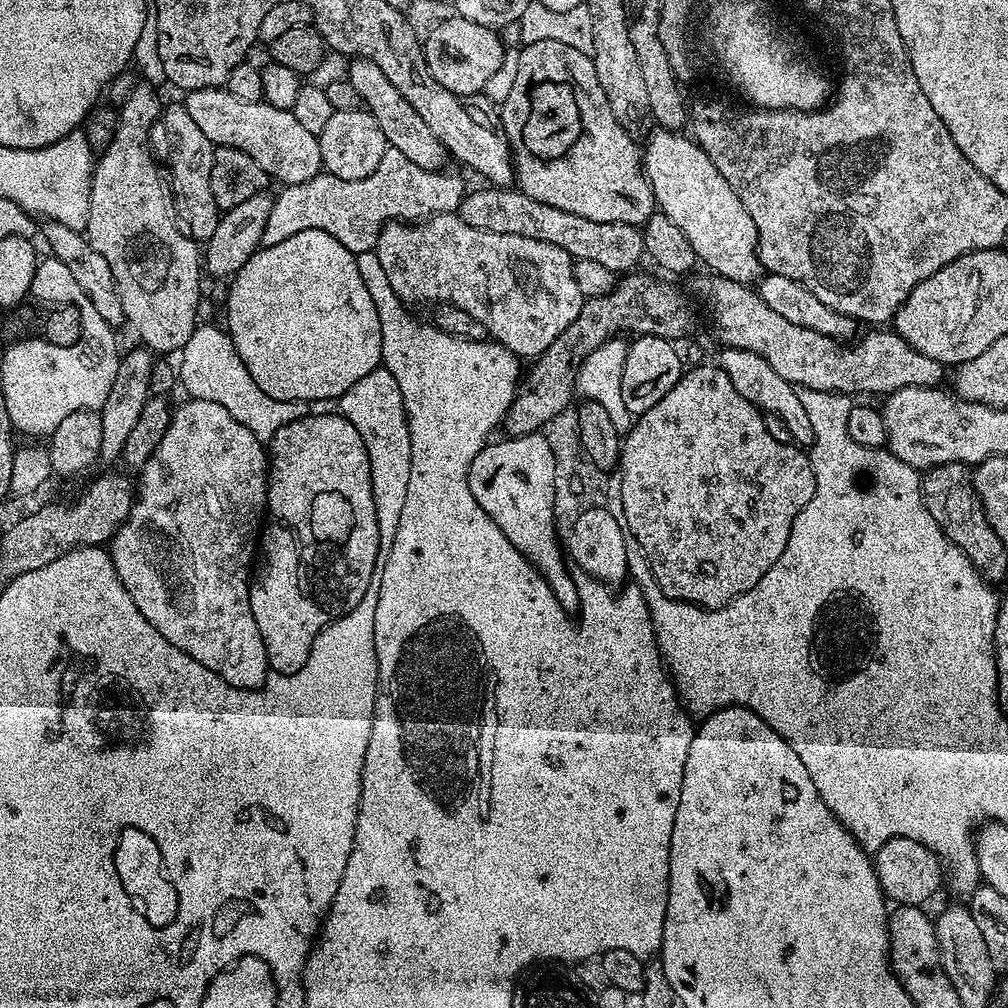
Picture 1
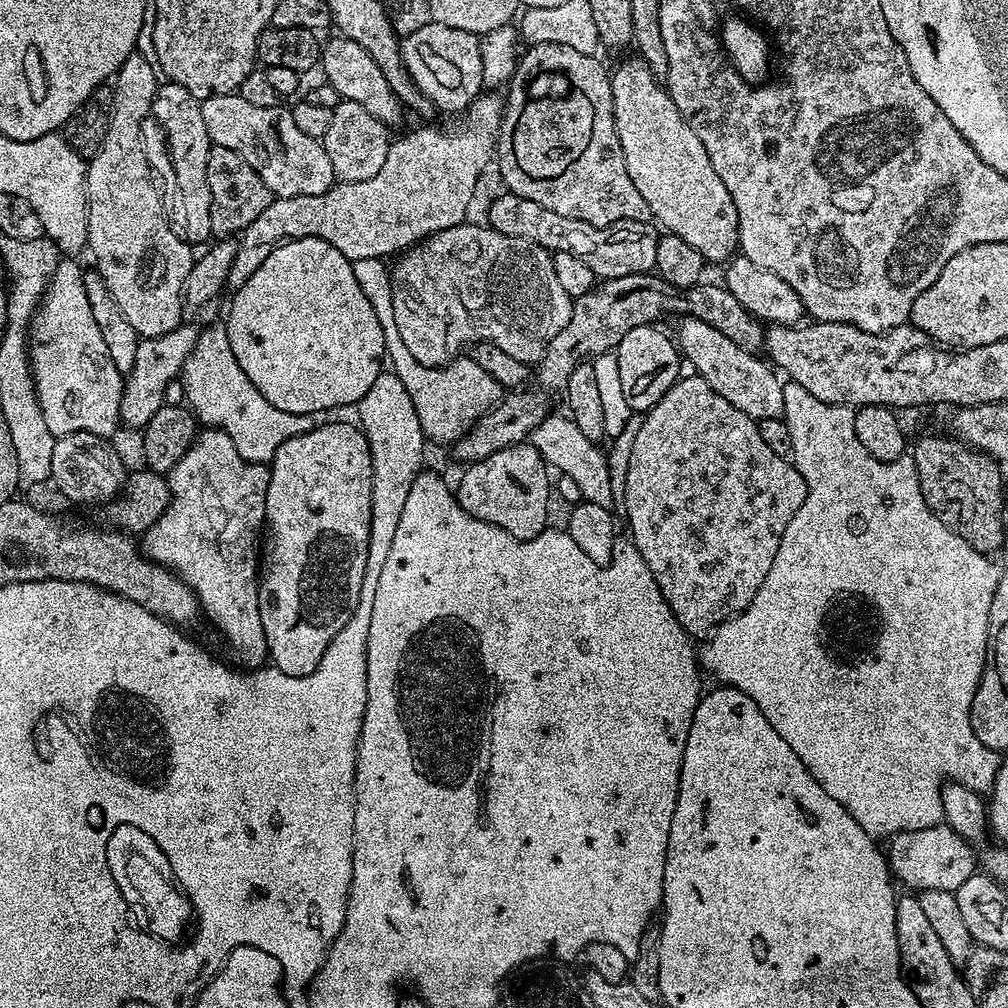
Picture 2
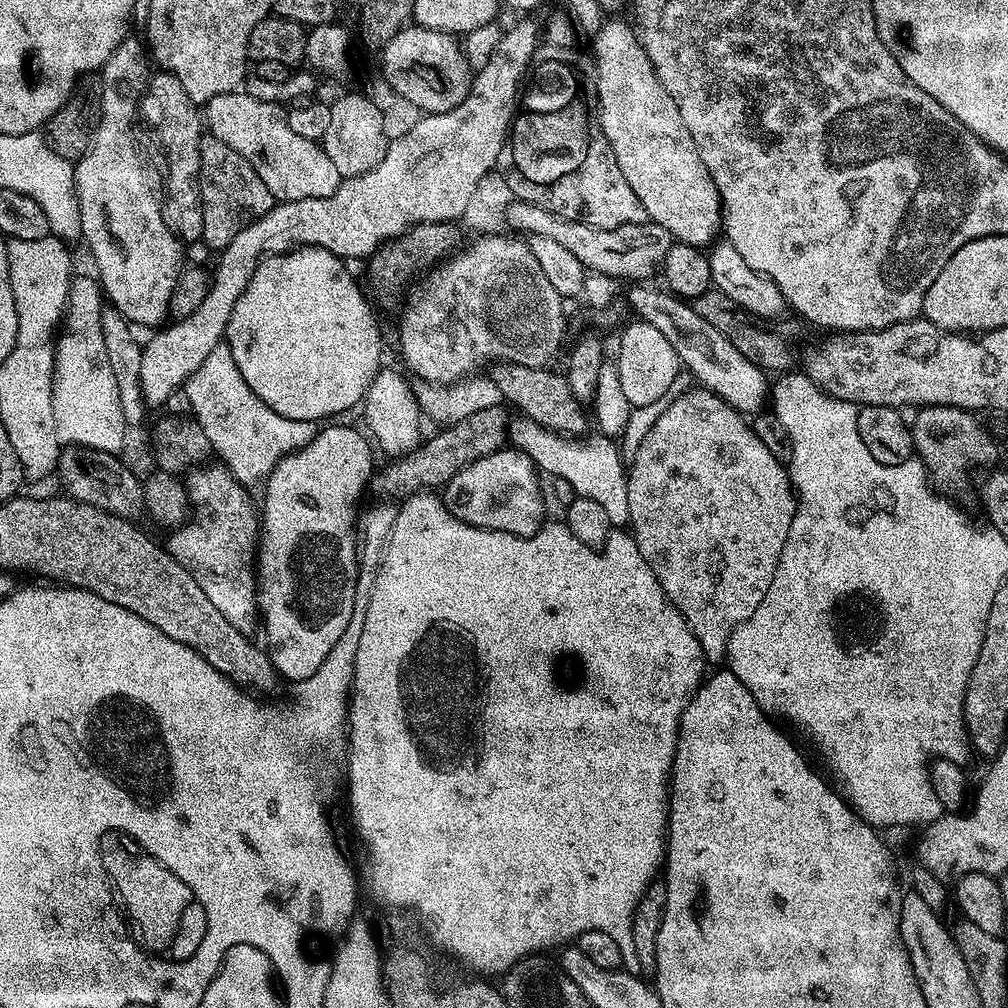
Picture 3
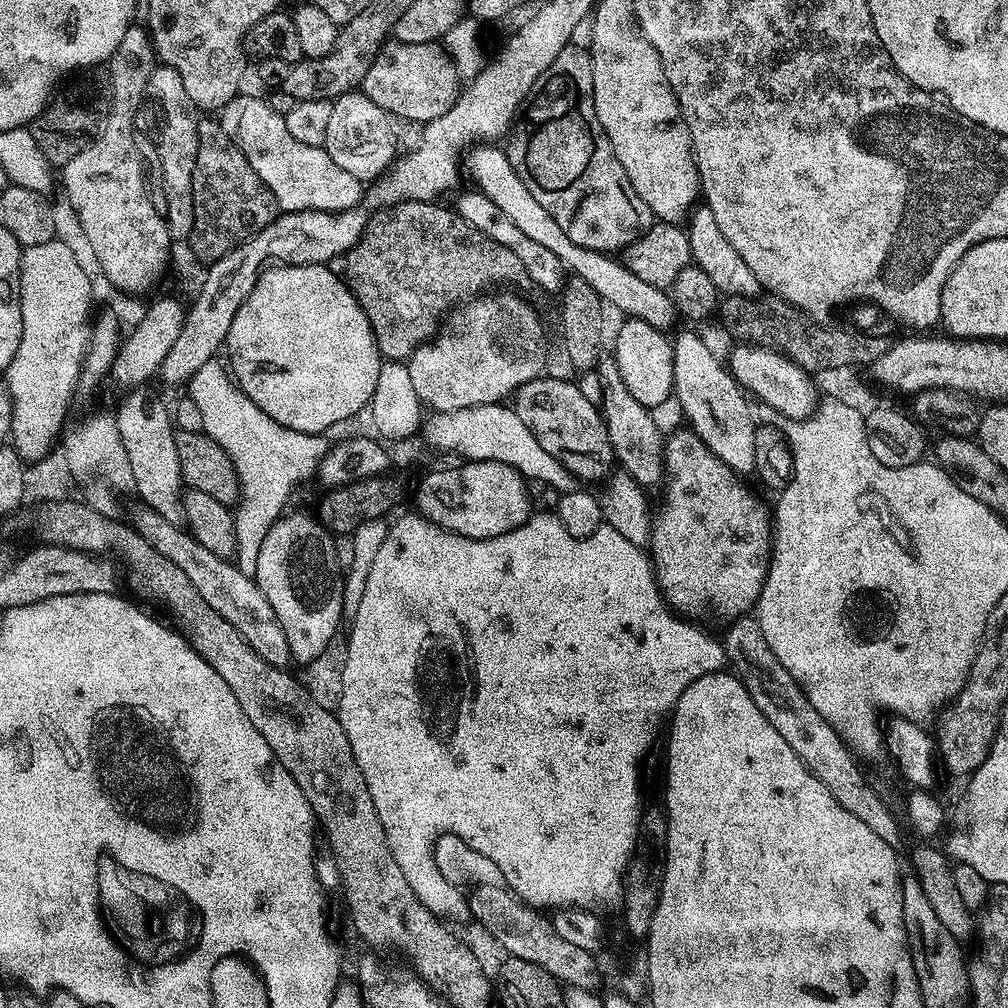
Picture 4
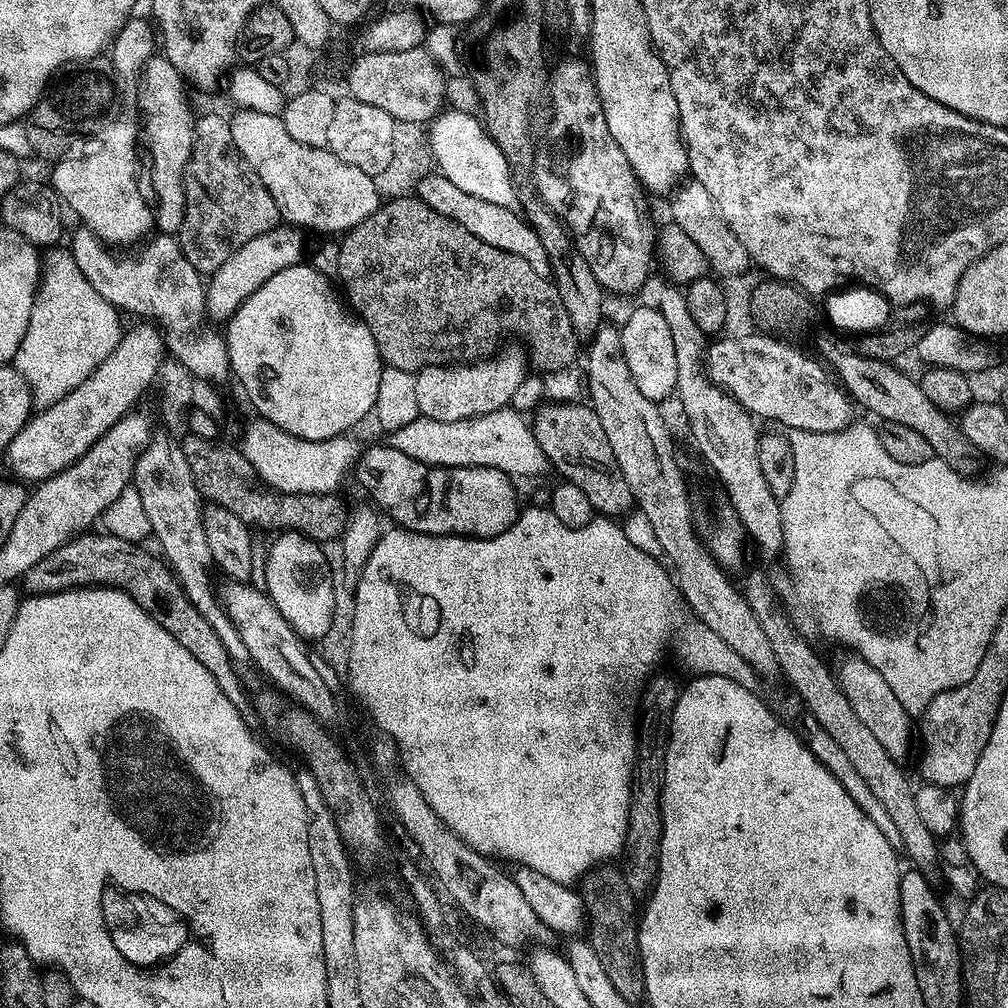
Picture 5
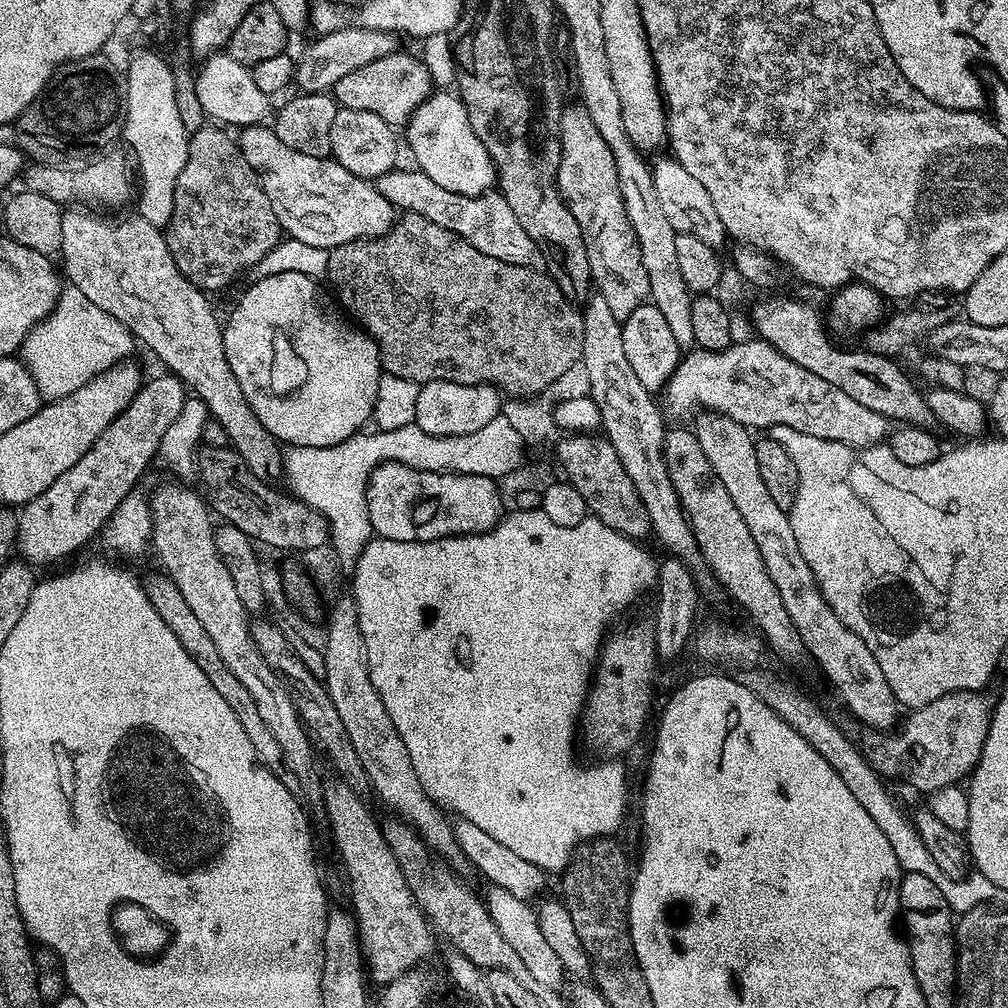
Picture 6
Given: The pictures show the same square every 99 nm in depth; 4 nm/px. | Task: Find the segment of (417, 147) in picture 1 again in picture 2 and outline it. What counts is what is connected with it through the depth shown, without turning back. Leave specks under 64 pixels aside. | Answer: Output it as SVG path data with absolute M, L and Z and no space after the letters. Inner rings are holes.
M339 34L333 37L333 40L325 39L320 50L318 68L319 71L324 71L323 79L326 83L338 92L341 100L358 102L358 106L374 114L378 122L386 126L398 123L406 115L406 109L394 94L394 90L390 90L390 82L386 82L382 66L378 66L378 62L374 62L374 58L370 58L370 54L366 54L366 50L358 46L358 42Z

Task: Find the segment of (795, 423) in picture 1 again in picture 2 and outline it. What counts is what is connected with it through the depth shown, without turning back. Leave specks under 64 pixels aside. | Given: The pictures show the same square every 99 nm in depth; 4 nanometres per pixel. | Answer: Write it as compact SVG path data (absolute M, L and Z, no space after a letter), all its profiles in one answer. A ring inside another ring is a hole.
M693 316L683 317L679 324L680 329L674 332L674 339L682 356L695 363L698 376L710 382L710 386L718 390L718 394L722 394L726 402L738 406L742 414L757 422L766 418L783 417L784 384L767 359L755 352L742 350L742 346L734 346L734 342L726 338L726 334L714 330L714 326L706 326L706 322L698 322L698 318Z

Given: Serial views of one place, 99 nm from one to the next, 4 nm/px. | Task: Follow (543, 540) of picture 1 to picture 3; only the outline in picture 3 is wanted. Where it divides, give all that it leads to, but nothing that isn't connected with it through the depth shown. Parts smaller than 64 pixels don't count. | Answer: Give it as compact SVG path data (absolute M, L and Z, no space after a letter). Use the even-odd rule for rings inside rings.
M513 446L500 447L494 454L478 458L478 462L454 474L454 478L450 478L450 482L442 489L442 503L451 516L470 526L489 528L495 532L509 532L515 536L532 536L546 523L537 466L524 452Z

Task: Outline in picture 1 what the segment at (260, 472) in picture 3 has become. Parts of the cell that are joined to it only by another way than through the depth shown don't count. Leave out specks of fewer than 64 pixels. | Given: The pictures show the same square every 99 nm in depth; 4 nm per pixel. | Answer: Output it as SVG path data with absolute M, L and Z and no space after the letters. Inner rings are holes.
M201 323L197 325L194 334L191 335L189 342L181 349L178 361L178 380L181 387L184 386L189 397L197 400L216 401L219 405L226 407L232 417L238 419L238 422L248 420L248 380L251 375L244 376L246 369L245 363L238 356L234 348L233 340L227 334L227 331L214 324Z

